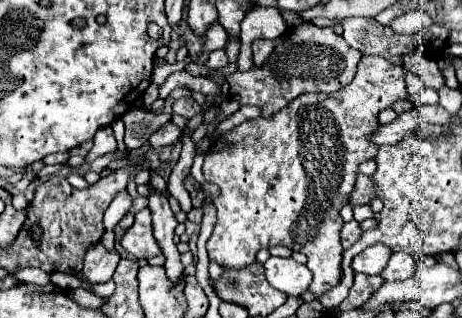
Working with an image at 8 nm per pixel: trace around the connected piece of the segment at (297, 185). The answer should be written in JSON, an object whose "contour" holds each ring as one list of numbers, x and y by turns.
{"contour":[[363,57,359,61,359,67,357,67,357,73,355,73,355,79,343,87,341,91,333,93,333,95,301,95,297,99,293,99,293,103,289,103,287,107,283,107,283,111,279,111,279,115,273,115,273,119,251,119,251,121,245,121,241,123,239,127,235,127,233,131,233,149,229,151,223,151,223,153,213,153,213,155,207,155,205,157,205,163,203,163,203,177,209,181,209,183,215,183,219,185,221,189,221,195,213,201,215,207,217,207,217,223,215,223,215,229,207,241,207,253,211,259,215,259,219,265,227,265,227,267,247,267,249,263,255,263,255,253,259,249,267,249,267,247,273,247,273,245,285,245,293,251,301,251,307,255,307,267,309,271,313,273,313,283,311,283,311,291,315,295,321,295,327,291,327,287,335,287,337,285,337,275,341,275,341,243,339,243,339,229,343,225,343,219,339,215,339,209,343,205,349,203,349,191,353,189,353,183,357,179,357,167,359,163,367,161,367,159,373,159,375,153,377,153,377,147,373,147,373,143,369,143,369,139,365,139,365,135,369,135,369,131,373,131,373,127,379,125,377,121,377,115,381,109,387,109,391,107,391,103,399,101,399,99,407,99,407,89,405,89,405,69,401,65,393,65,389,63,387,59,381,59,381,57]]}

